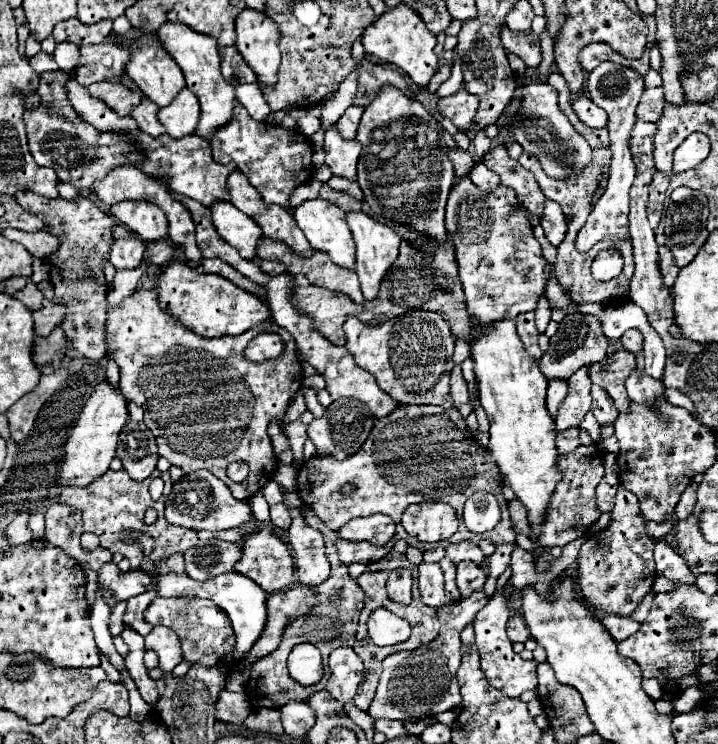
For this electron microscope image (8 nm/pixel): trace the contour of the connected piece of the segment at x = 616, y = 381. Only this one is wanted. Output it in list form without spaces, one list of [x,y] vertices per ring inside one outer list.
[[[625,348],[605,356],[605,360],[589,366],[589,378],[593,384],[599,384],[615,402],[619,412],[629,408],[631,400],[625,392],[625,380],[635,370],[635,356]]]

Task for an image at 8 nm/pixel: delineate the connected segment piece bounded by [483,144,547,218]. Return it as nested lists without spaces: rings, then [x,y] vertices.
[[[497,144],[489,150],[489,154],[485,154],[483,158],[485,166],[491,166],[493,172],[497,172],[501,176],[501,184],[515,188],[517,198],[521,200],[521,204],[535,214],[537,218],[543,216],[543,206],[545,206],[545,194],[541,192],[533,172],[525,170],[517,160],[513,160],[507,154],[505,144]]]

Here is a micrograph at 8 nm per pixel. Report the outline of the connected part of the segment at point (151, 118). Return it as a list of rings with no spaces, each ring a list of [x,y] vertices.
[[[143,98],[143,102],[137,108],[133,108],[131,118],[137,120],[139,128],[145,134],[149,134],[149,136],[161,136],[161,134],[165,134],[165,128],[157,120],[157,112],[159,112],[159,106],[155,102]]]

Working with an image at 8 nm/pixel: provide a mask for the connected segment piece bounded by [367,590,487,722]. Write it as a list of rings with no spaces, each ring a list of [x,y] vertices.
[[[483,590],[475,592],[469,598],[461,598],[457,604],[449,604],[445,608],[439,608],[439,622],[441,632],[433,644],[421,646],[413,652],[397,652],[393,656],[385,658],[383,674],[375,692],[375,698],[367,710],[367,714],[373,720],[387,718],[387,720],[421,720],[435,716],[439,712],[453,710],[461,704],[459,684],[457,684],[457,668],[461,664],[461,630],[475,618],[475,614],[487,604],[487,598]]]

